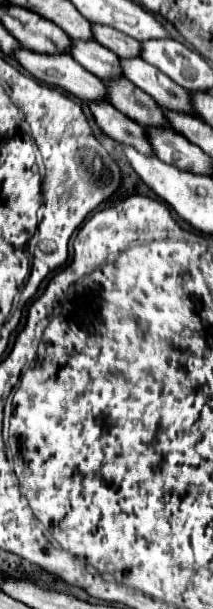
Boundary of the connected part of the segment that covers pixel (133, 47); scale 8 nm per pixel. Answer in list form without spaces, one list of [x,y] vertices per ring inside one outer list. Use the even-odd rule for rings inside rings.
[[[93,25],[93,29],[95,29],[97,43],[111,49],[121,59],[141,57],[141,43],[135,41],[133,37],[127,37],[125,33],[119,33],[119,31],[115,31],[111,27],[103,27],[103,25]]]

